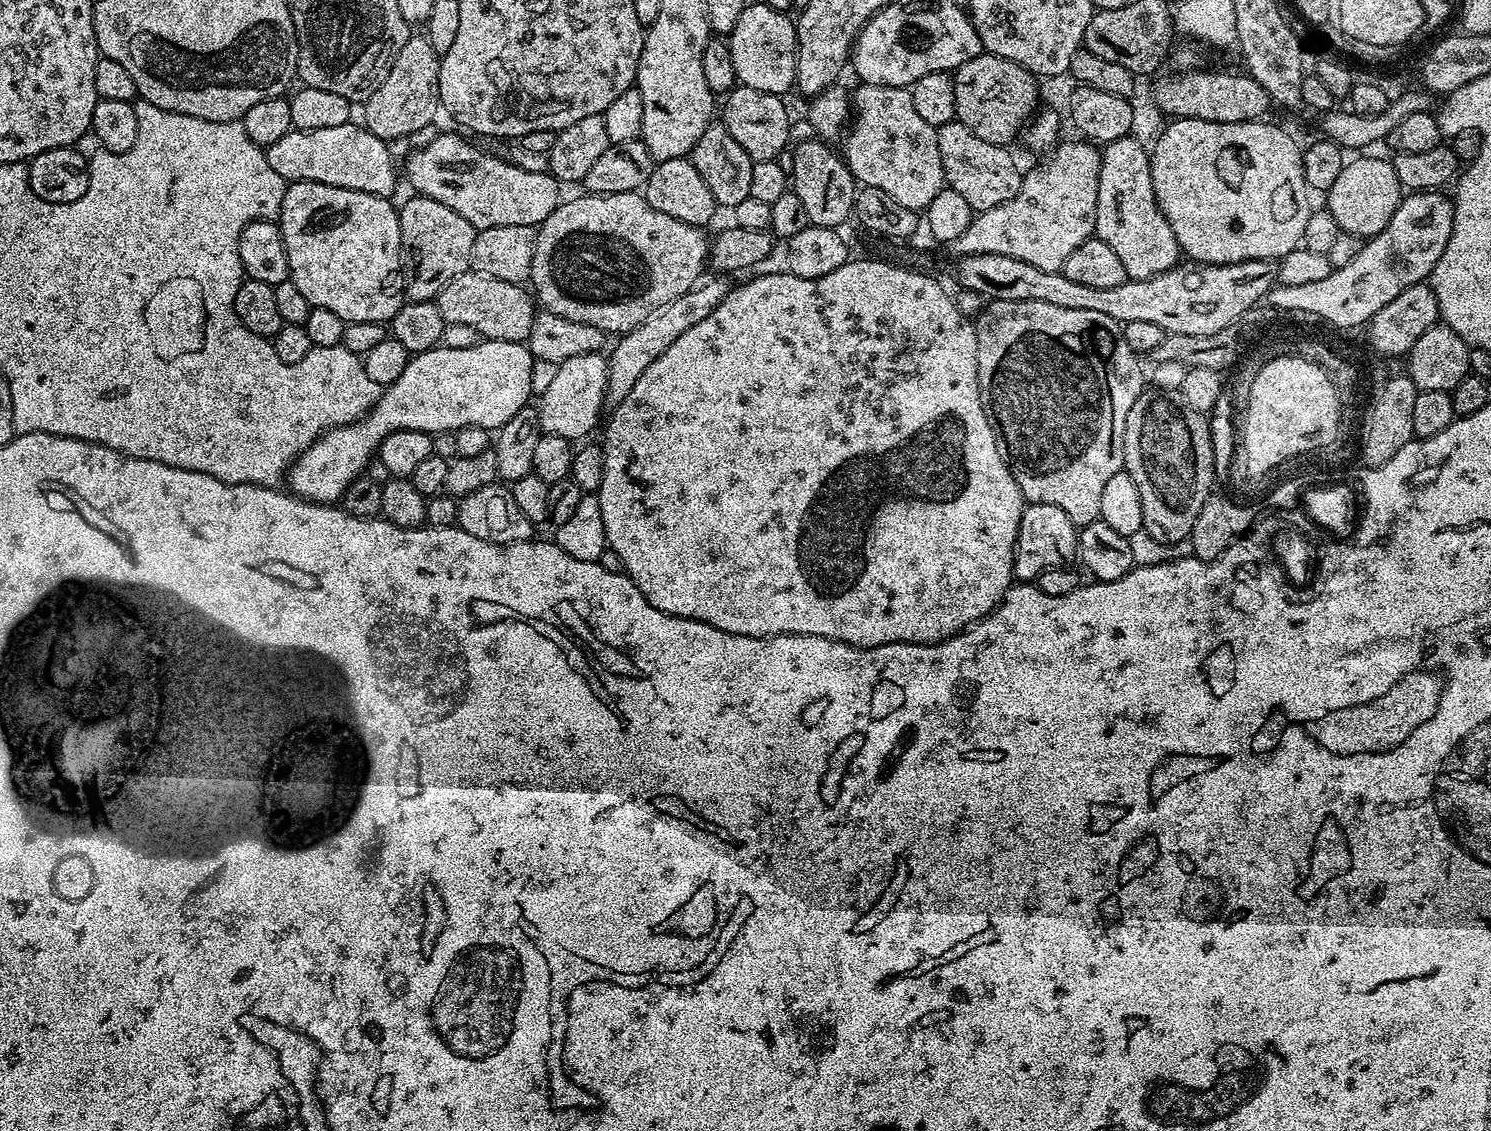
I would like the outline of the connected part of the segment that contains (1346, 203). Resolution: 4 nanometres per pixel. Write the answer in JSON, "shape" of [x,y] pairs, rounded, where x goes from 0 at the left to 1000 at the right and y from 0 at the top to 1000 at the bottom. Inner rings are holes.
{"shape":[[[912,136],[910,141],[905,141],[900,154],[895,160],[895,164],[889,171],[890,187],[893,188],[895,196],[897,196],[899,206],[920,210],[924,209],[935,193],[940,176],[940,167],[934,141],[928,141],[926,138]]]}

